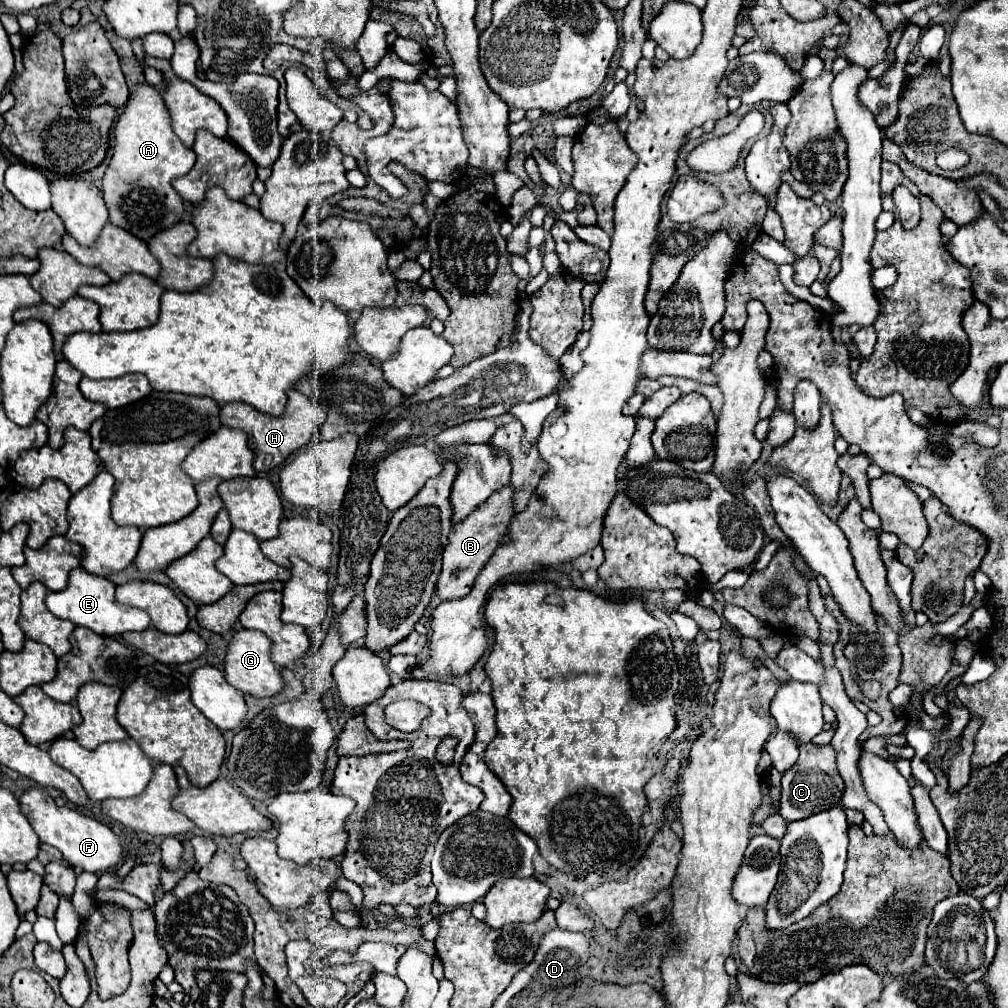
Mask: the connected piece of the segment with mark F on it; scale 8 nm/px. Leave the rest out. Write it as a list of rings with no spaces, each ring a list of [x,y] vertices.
[[[45,788],[27,790],[19,802],[21,802],[21,812],[27,814],[27,820],[31,822],[39,840],[49,846],[55,846],[73,868],[79,868],[83,872],[93,872],[99,876],[107,870],[117,868],[123,862],[125,852],[121,848],[117,834],[113,834],[105,824],[85,814],[79,814],[69,806],[57,806]]]

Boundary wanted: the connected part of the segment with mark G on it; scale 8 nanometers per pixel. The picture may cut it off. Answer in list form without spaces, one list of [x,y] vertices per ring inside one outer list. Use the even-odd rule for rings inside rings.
[[[239,630],[233,634],[229,652],[225,658],[225,678],[231,686],[255,698],[269,698],[279,694],[285,688],[281,670],[271,660],[271,640],[265,638],[265,634],[255,630]]]

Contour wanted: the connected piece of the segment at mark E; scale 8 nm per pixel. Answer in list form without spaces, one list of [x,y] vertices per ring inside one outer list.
[[[75,568],[69,574],[69,586],[63,592],[49,592],[45,604],[51,614],[63,620],[71,620],[75,626],[85,626],[101,636],[121,636],[125,632],[141,632],[151,626],[151,618],[145,610],[129,608],[115,598],[115,584],[107,578],[93,576],[83,568]]]

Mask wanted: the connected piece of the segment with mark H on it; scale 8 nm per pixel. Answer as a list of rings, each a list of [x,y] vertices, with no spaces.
[[[297,390],[289,392],[287,410],[279,418],[273,418],[269,414],[257,412],[251,406],[241,404],[241,402],[231,402],[231,404],[225,404],[221,408],[221,422],[223,422],[223,426],[239,428],[239,430],[247,432],[249,444],[251,444],[253,452],[257,454],[257,458],[255,458],[255,470],[257,472],[271,472],[271,470],[275,470],[277,466],[281,466],[287,460],[287,456],[291,456],[299,448],[307,446],[311,442],[313,434],[323,426],[325,418],[327,418],[325,410],[319,404],[311,402],[305,394],[301,394]]]

